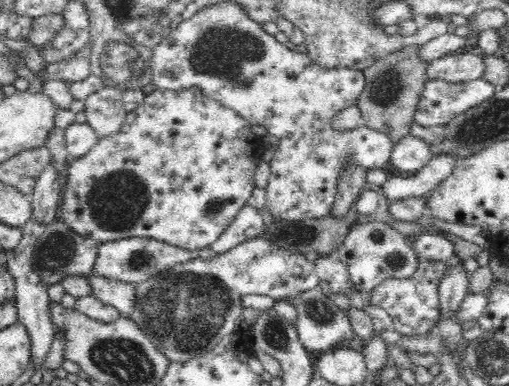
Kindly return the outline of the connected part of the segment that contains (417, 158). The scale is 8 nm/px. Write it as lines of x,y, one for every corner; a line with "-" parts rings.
412,135
405,136
393,147
390,163
398,171
417,173
435,156
432,147
433,145
426,143
424,139

